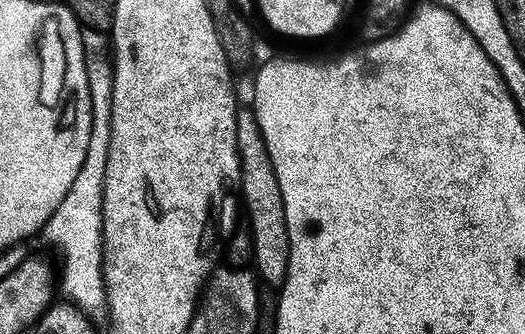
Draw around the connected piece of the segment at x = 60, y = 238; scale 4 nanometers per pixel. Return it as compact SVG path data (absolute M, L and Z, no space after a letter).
M85 28L81 34L81 45L85 48L85 69L93 111L91 142L87 146L87 158L83 158L83 166L79 166L79 174L75 174L75 182L71 182L71 190L67 190L67 194L45 223L43 236L61 251L59 288L60 291L61 288L65 291L64 299L76 304L82 312L94 314L93 312L104 313L107 308L105 275L101 273L101 195L109 149L113 66L110 53L107 51L107 36L104 31Z

